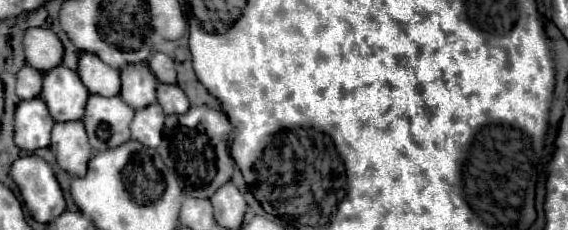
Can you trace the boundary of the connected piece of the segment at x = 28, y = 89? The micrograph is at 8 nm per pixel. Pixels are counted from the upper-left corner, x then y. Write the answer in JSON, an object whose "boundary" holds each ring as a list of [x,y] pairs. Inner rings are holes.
{"boundary":[[[23,66],[17,74],[17,94],[23,100],[37,98],[41,94],[43,86],[43,74],[39,70],[33,70],[31,66]]]}

